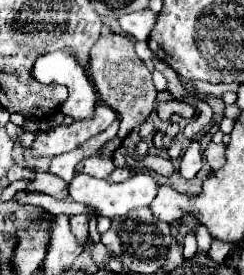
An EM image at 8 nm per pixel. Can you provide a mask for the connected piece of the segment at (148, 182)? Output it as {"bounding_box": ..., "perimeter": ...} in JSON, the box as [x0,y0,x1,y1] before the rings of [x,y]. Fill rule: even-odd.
{"bounding_box":[69,173,159,219],"perimeter":[[[75,173],[73,181],[69,183],[69,195],[75,201],[85,203],[89,209],[93,209],[99,215],[105,215],[109,219],[123,217],[131,209],[137,209],[137,207],[143,207],[143,205],[151,205],[151,199],[155,199],[157,189],[159,189],[159,183],[147,173],[135,173],[125,183],[111,183],[111,181],[105,181],[105,179],[95,179],[95,177],[85,175],[85,173]]]}

